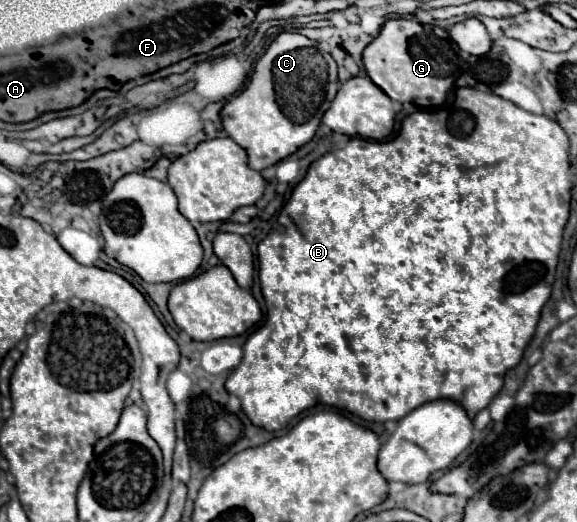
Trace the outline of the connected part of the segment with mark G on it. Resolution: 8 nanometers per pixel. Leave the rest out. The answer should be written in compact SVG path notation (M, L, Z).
M391 19L365 47L363 66L366 74L361 77L371 77L371 81L393 101L415 103L417 107L437 107L445 101L459 75L459 67L451 59L459 59L459 55L445 29L409 19Z

